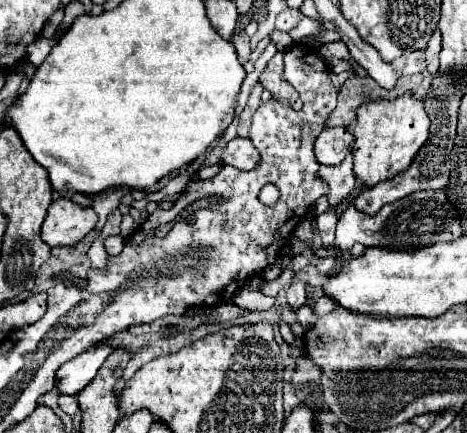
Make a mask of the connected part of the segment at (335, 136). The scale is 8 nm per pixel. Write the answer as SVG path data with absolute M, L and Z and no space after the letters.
M326 128L314 144L316 160L324 166L336 166L346 158L352 142L354 136L346 128Z

